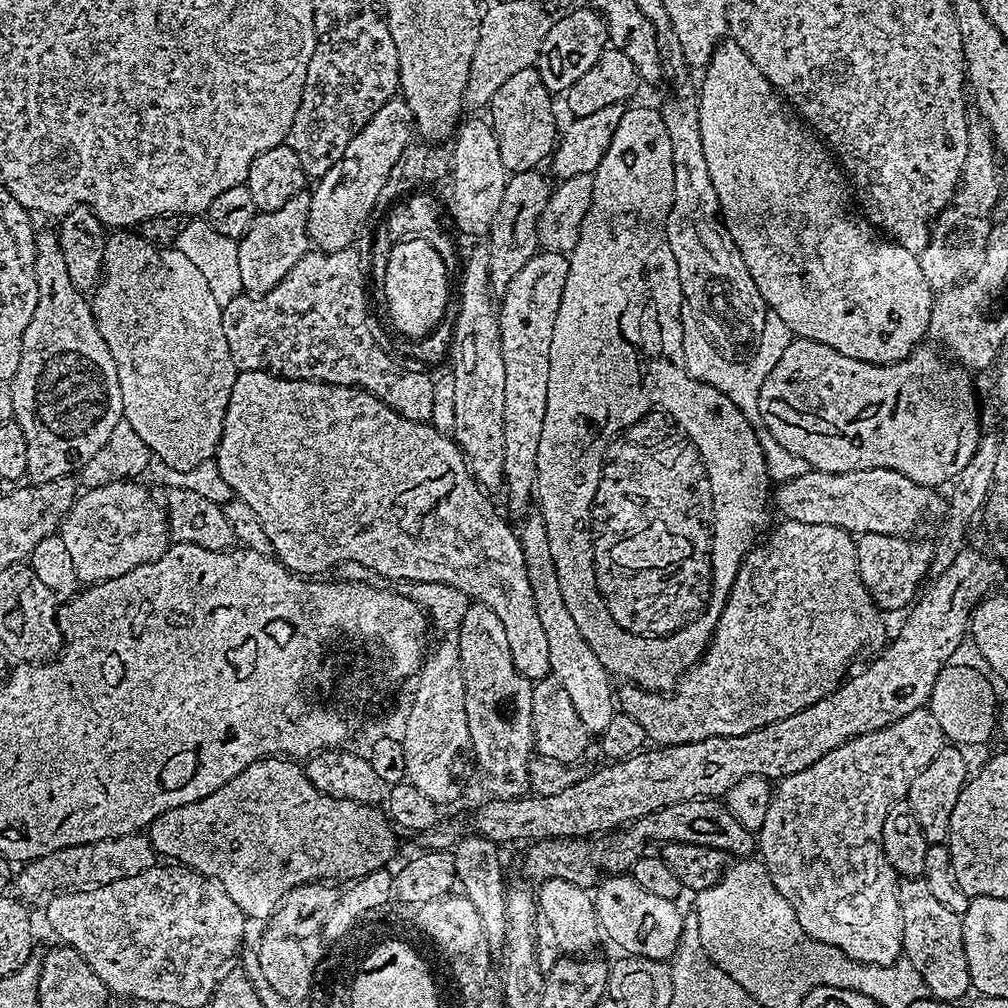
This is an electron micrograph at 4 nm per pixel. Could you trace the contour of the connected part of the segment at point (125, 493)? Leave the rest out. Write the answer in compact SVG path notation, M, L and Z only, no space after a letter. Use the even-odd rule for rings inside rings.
M140 482L102 484L89 487L87 490L89 492L85 496L83 493L77 499L58 529L62 542L66 542L66 551L70 554L70 562L74 562L74 570L78 574L81 585L101 584L122 574L130 574L130 570L143 564L152 564L167 554L170 547L168 517L165 509L161 505L159 508L148 497L147 490L140 485Z

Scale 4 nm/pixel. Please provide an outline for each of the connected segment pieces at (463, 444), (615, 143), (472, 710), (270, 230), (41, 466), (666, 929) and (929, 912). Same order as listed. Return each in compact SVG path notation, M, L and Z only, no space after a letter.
M480 246L472 252L468 265L464 268L464 277L460 280L460 309L456 312L452 330L452 347L450 360L456 365L452 368L452 392L456 401L452 404L452 412L456 415L456 432L454 439L464 451L468 459L468 467L472 469L472 477L480 487L489 494L496 494L504 488L504 459L506 458L506 430L504 415L506 414L506 361L502 359L502 338L500 337L500 317L498 304L490 286L490 262L487 247Z
M628 108L621 120L603 160L597 166L593 175L593 200L590 208L582 218L579 244L568 256L568 277L566 278L566 290L562 298L562 306L558 306L558 318L554 320L554 342L550 342L550 390L548 391L548 405L546 406L546 418L544 429L540 439L540 449L536 459L536 486L538 489L538 512L546 526L546 534L550 538L550 554L554 554L554 566L558 570L558 582L562 586L562 598L566 598L566 606L570 610L578 630L582 630L582 638L590 642L594 654L598 654L598 662L607 668L613 677L621 676L624 682L631 682L633 685L648 689L649 692L657 694L667 693L676 684L676 679L695 662L709 651L722 621L725 619L726 609L729 607L730 597L737 587L736 579L740 576L740 567L744 564L744 555L752 548L756 535L764 528L768 520L768 500L770 504L770 492L768 496L768 484L770 485L770 473L768 462L764 457L764 447L760 445L758 432L752 429L749 417L726 394L714 390L714 386L698 382L686 370L686 358L683 354L683 326L682 311L680 303L686 300L682 286L678 282L678 262L674 262L674 254L670 251L670 242L666 242L666 218L670 214L670 206L674 202L674 162L670 154L670 134L666 134L666 122L662 122L659 111L653 108Z
M469 603L466 622L458 630L460 645L460 665L466 682L466 722L470 726L470 752L476 755L480 768L488 772L488 788L497 800L515 800L529 795L532 783L532 765L536 750L536 730L534 728L534 706L537 693L532 693L533 681L528 680L514 666L514 654L510 654L510 641L498 614L484 604Z
M301 194L287 203L282 210L274 212L261 212L256 221L250 226L250 230L237 243L238 250L238 274L242 278L242 289L249 297L265 296L275 290L281 282L294 270L294 266L310 250L308 239L308 204L309 197Z
M37 231L34 278L40 291L38 306L30 326L26 326L26 334L22 338L22 358L10 387L14 394L14 422L22 426L22 434L26 434L27 479L37 485L79 473L90 458L94 458L98 450L110 442L114 426L122 422L123 404L114 358L99 333L89 297L79 292L74 282L70 282L66 254L55 231Z
M616 874L607 880L594 896L603 935L607 939L609 936L622 951L629 952L629 957L671 961L684 936L681 909L674 902L666 902L666 898L650 894L650 890L646 890L634 878Z
M930 890L907 897L904 914L903 959L932 987L931 995L938 1000L955 1002L973 991L970 962L964 945L964 922L961 913L950 910Z

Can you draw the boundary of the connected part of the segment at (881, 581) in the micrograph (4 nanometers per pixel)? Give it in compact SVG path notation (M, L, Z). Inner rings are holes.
M866 534L856 540L858 571L877 601L889 600L894 607L911 605L921 591L920 583L929 579L933 545L919 544L916 538L890 534Z

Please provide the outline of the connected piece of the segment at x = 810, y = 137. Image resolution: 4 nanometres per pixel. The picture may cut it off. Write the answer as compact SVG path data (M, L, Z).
M731 38L725 39L723 44L716 49L708 67L703 69L704 81L698 84L698 99L700 102L700 129L702 130L702 151L706 154L706 167L710 170L710 179L714 182L714 190L718 190L718 202L720 214L724 217L724 225L734 238L734 246L742 254L742 262L746 262L746 270L750 270L750 278L754 278L762 298L768 304L769 309L786 322L793 337L802 340L813 340L842 354L846 358L858 358L862 362L871 364L897 364L911 356L917 348L921 347L922 341L928 336L928 323L932 317L934 303L934 289L931 282L922 274L920 257L917 253L898 246L893 240L881 234L867 219L855 216L848 209L844 201L844 184L846 176L839 163L834 159L831 151L826 147L823 139L817 133L806 127L805 121L786 103L785 97L773 88L772 83L750 62L750 54L742 50Z

